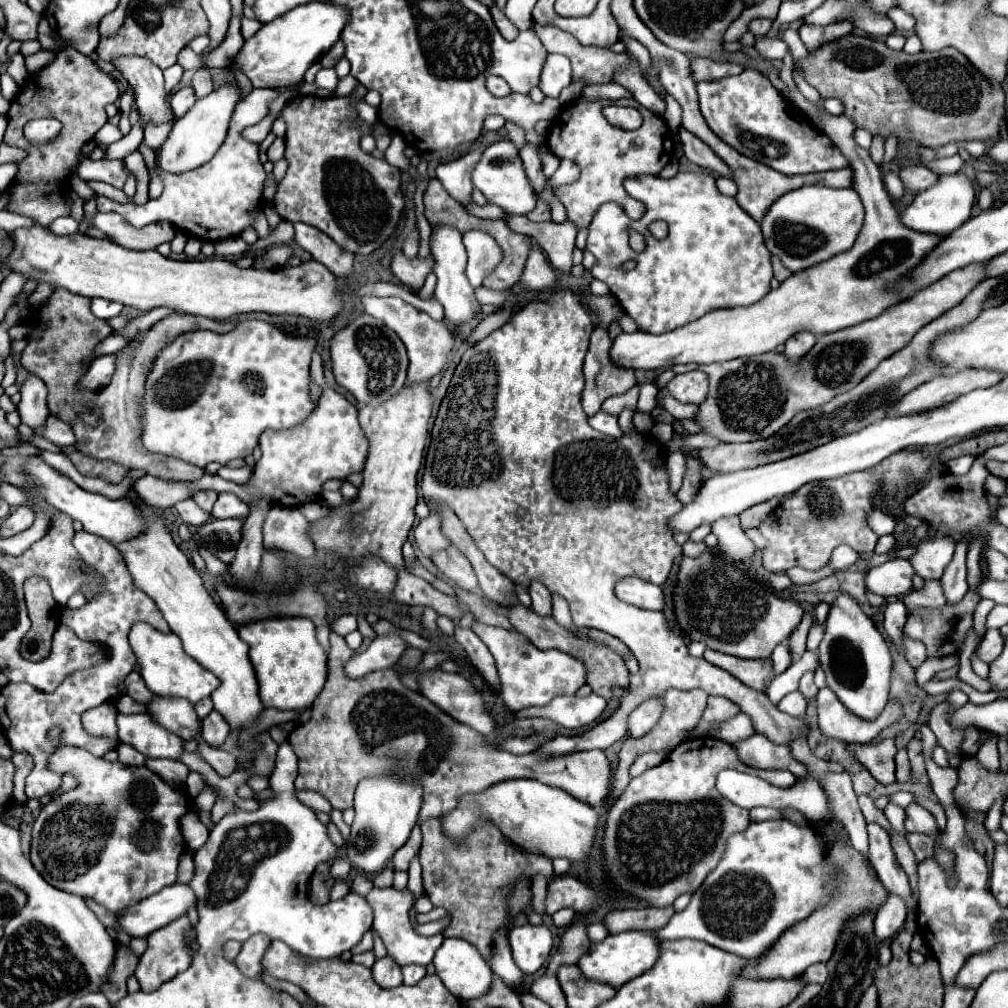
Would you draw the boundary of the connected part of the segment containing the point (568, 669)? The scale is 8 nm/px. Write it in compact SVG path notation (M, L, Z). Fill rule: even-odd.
M475 623L473 631L491 649L501 679L501 691L505 691L505 705L511 711L521 711L525 707L543 707L559 695L575 695L575 691L585 683L585 665L559 649L541 651L533 647L521 633L501 627Z

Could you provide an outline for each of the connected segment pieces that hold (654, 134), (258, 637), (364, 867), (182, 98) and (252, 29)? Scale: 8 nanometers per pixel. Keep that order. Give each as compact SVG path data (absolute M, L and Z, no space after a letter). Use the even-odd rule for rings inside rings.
M577 99L569 105L563 105L559 117L551 125L551 131L547 135L547 147L551 153L559 159L569 159L579 167L579 179L569 185L555 187L555 197L563 203L567 209L569 221L575 223L577 229L587 229L589 221L593 219L593 213L599 209L599 205L607 201L615 201L623 207L627 217L632 220L641 219L645 212L645 206L632 199L623 189L623 181L629 175L659 175L659 171L671 161L673 155L673 135L665 121L651 113L649 109L639 109L643 115L643 125L635 131L625 131L619 127L613 127L603 115L605 101L585 101ZM561 115L565 115L561 119ZM555 133L559 133L559 139Z
M307 617L265 619L239 629L239 637L249 645L259 697L265 707L275 709L305 709L321 693L327 681L327 657L315 639L315 625Z
M395 773L369 777L357 785L355 791L355 821L351 825L351 835L347 841L347 857L351 865L365 873L379 873L397 849L405 845L417 815L421 809L423 789L421 785L405 783Z
M191 87L177 89L177 91L171 95L171 107L173 107L175 119L181 119L181 117L193 107L195 101L197 101L197 97L195 97L195 93L193 93Z
M247 17L241 19L241 35L243 35L245 39L253 37L253 35L259 31L259 27L261 27L261 23L259 23L257 19L247 19Z

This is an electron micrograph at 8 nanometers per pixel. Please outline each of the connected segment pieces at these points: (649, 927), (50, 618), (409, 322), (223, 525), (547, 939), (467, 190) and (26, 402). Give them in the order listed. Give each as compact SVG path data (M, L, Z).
M645 907L645 909L623 909L623 911L611 911L605 915L603 923L609 927L611 933L631 931L631 929L645 929L645 931L657 931L673 915L673 907Z
M43 577L25 581L25 603L33 625L21 643L21 655L29 661L43 661L51 653L51 639L59 625L61 607L55 603Z
M361 297L361 301L369 315L381 319L405 343L407 355L409 355L409 373L407 373L409 383L427 381L443 371L443 367L447 365L447 357L453 349L453 343L455 343L453 331L447 327L445 321L431 319L427 313L417 311L415 307L411 307L399 297Z
M213 519L199 527L195 547L211 551L223 563L231 563L241 541L241 519Z
M517 925L509 931L509 943L513 949L513 961L527 975L537 973L553 949L551 931L545 925Z
M473 149L467 155L449 163L441 163L437 167L437 179L443 183L447 193L461 205L471 203L471 193L473 193L471 171L477 165L479 157L481 157L481 149Z
M31 375L21 387L21 403L17 405L21 421L29 425L37 435L43 435L45 421L49 417L47 409L47 387L35 375Z

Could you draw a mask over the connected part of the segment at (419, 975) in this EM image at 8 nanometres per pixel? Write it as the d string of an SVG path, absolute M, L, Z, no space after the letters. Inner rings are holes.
M405 965L403 967L403 983L405 985L415 985L425 977L425 967L423 965Z

